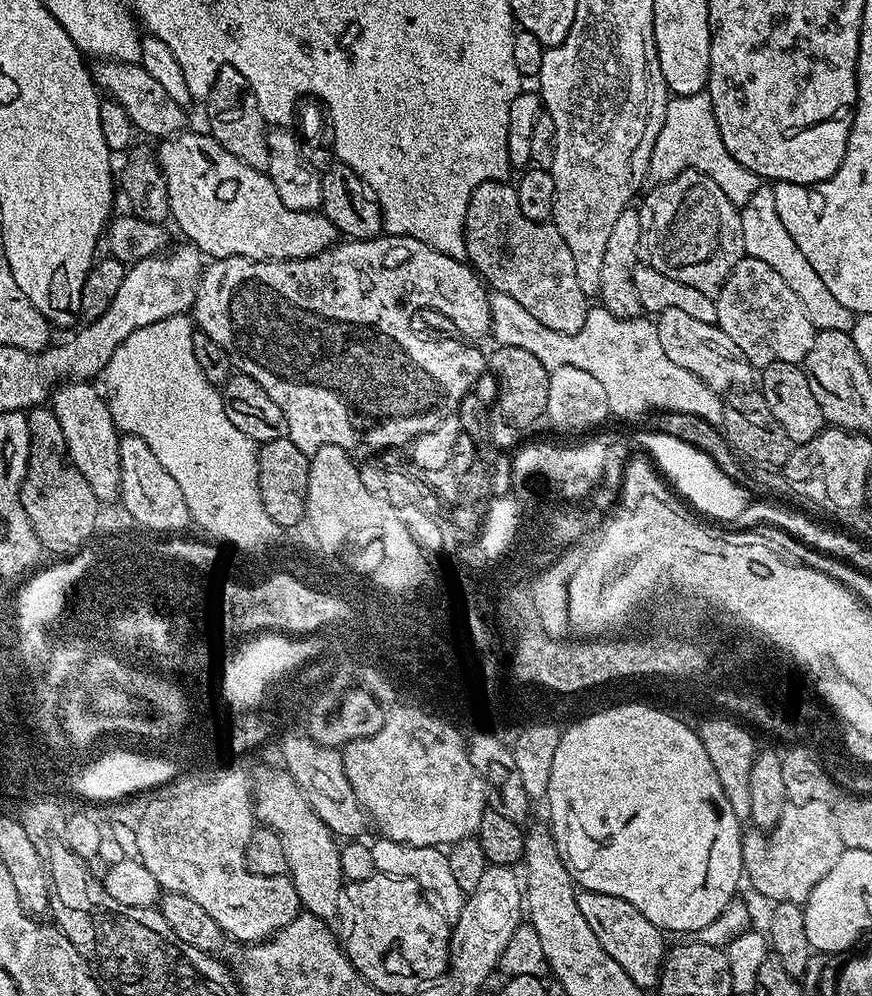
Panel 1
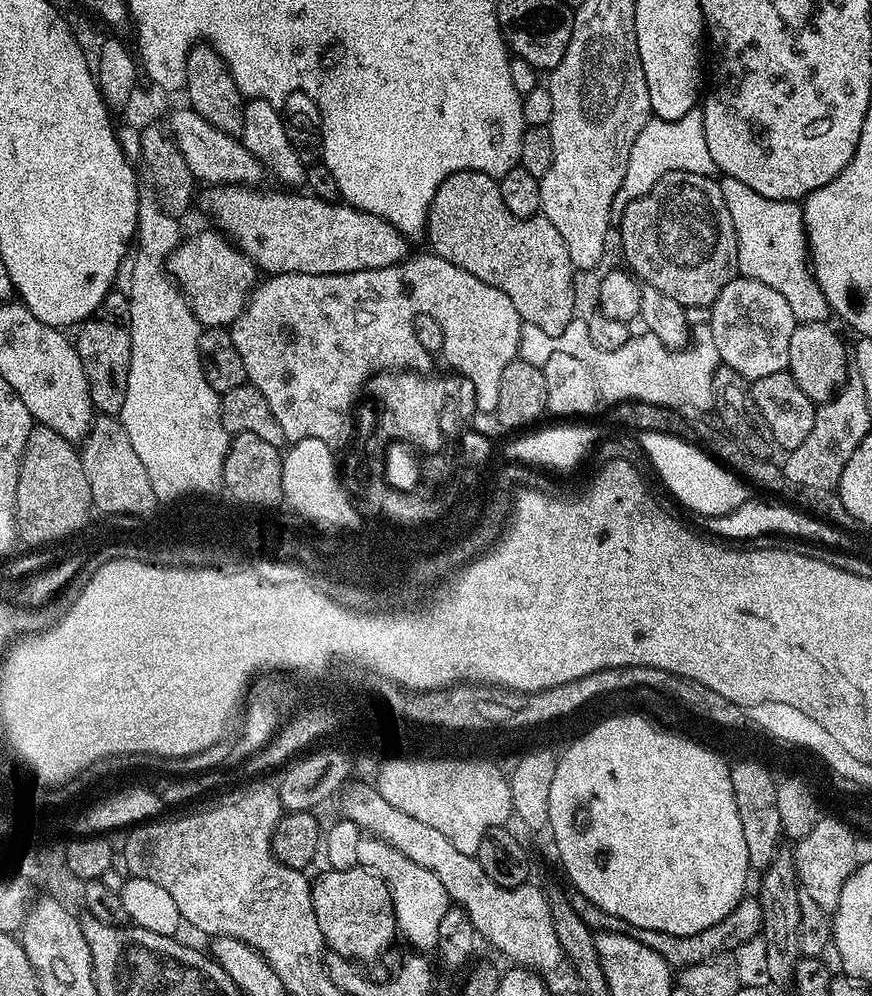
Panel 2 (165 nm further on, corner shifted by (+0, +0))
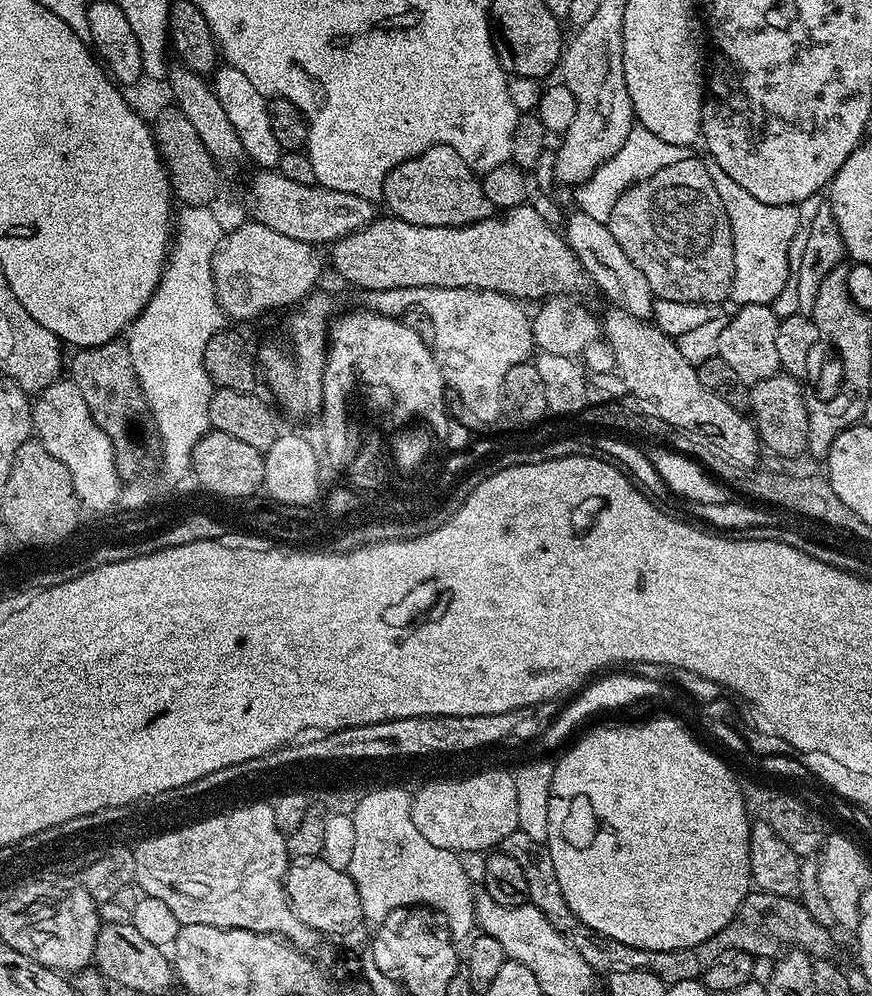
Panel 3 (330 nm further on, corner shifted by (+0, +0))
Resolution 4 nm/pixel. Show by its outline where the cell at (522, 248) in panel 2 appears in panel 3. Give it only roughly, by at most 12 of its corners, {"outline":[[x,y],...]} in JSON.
{"outline":[[435,144],[390,170],[382,200],[414,226],[493,215],[481,177]]}

